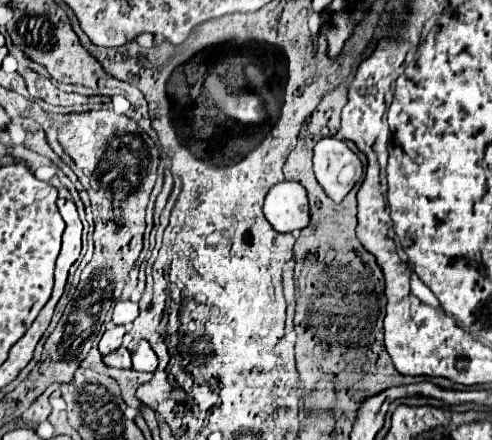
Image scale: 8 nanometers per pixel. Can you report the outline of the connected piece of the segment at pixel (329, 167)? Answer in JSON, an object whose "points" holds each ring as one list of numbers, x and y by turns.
{"points":[[322,138,314,146,314,174,324,192,340,202,362,176,360,158,336,138]]}

